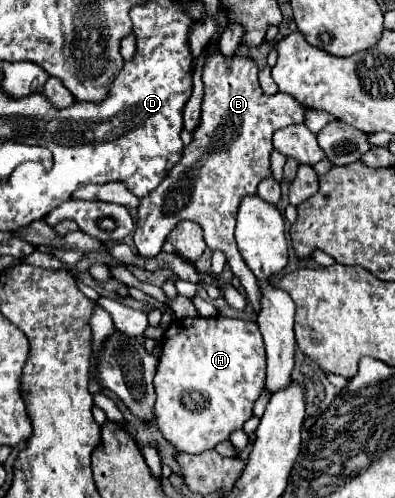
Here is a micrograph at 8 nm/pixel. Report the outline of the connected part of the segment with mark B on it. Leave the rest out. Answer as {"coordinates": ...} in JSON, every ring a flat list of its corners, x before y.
{"coordinates":[[210,40,204,48,206,60,202,68,204,98,200,124,192,132,192,142,184,146,180,162,170,170,168,178,160,182,148,198,140,198,138,224,134,232,134,244,140,256,154,256,160,252,168,232,182,220,192,220,202,226,204,240,210,250,222,250,236,278,246,288,248,302,260,310,260,290,252,270,248,270,236,240,234,222,240,200,256,194,260,180,272,176,270,154,274,152,272,134,278,128,304,124,306,108,290,94,268,96,258,84,258,66,244,56,226,58,218,50,218,42]]}

